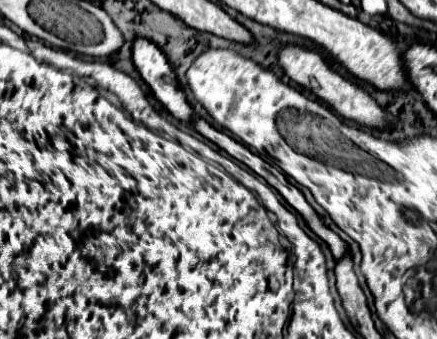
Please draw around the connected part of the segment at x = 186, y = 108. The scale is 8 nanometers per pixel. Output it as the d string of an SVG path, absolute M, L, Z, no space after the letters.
M136 38L134 42L134 64L142 76L142 80L150 86L156 100L178 120L192 122L194 112L178 84L178 78L168 62L164 58L164 52L144 38Z

